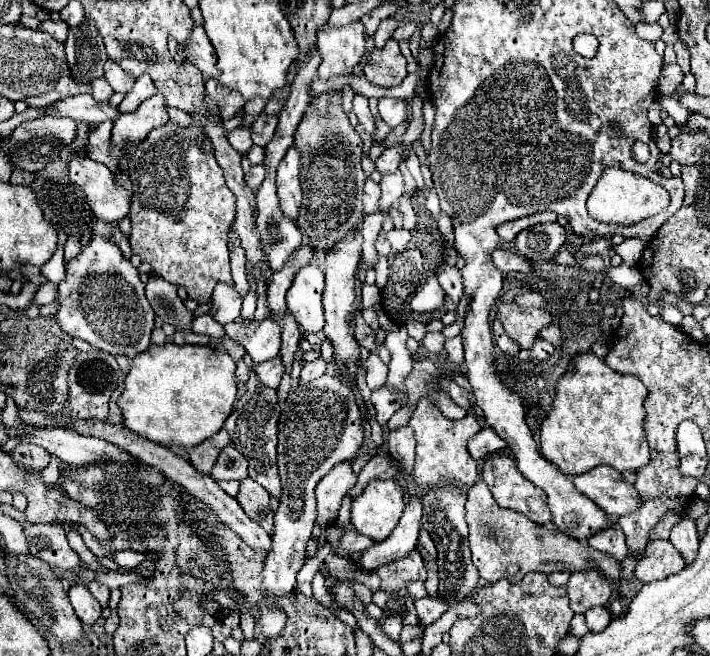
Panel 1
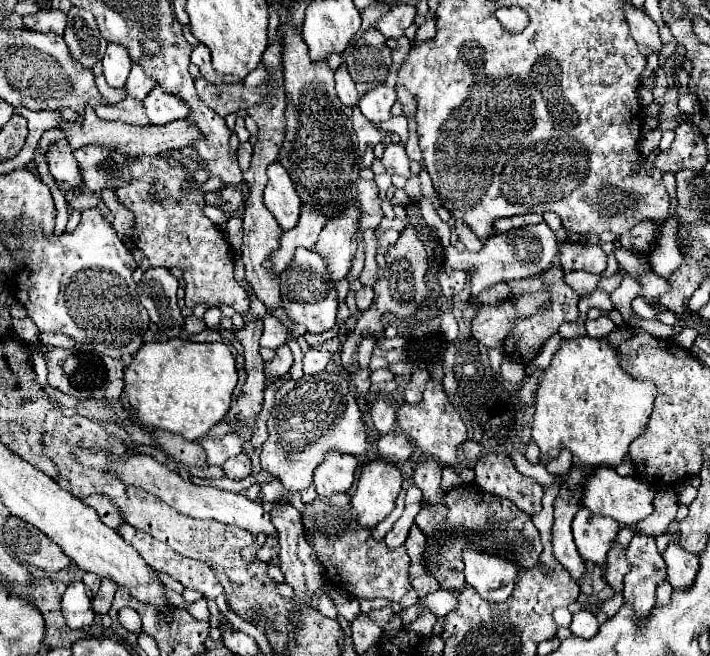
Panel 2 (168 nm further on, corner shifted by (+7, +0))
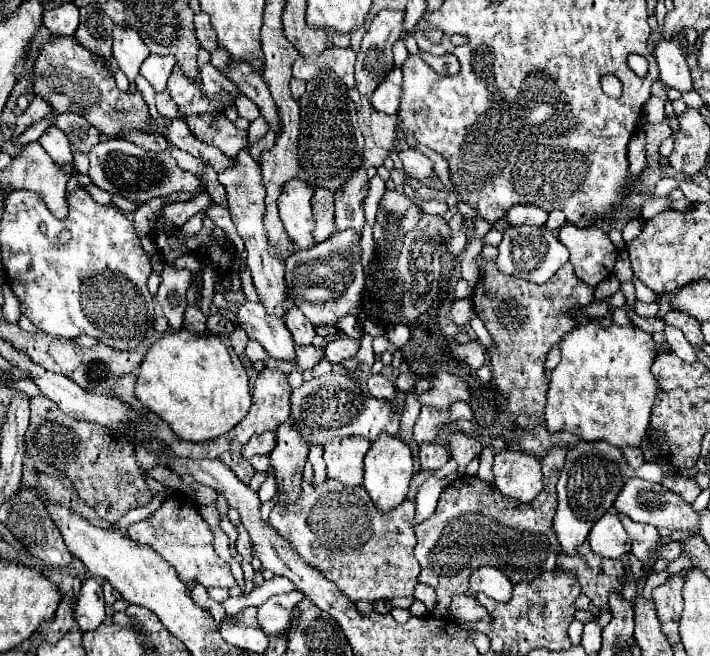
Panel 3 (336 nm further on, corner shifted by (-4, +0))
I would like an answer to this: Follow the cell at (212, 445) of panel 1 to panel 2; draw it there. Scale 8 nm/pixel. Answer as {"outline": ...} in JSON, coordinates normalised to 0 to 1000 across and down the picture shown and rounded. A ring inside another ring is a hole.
{"outline":[[[321,662],[307,671],[287,671],[282,674],[293,692],[293,710],[313,710],[321,698],[330,698],[344,689],[344,674],[332,662]]]}

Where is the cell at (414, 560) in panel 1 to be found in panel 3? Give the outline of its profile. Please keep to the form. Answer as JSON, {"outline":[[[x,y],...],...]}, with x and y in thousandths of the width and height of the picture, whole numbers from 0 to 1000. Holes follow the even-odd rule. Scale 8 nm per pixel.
{"outline":[[[427,732],[424,744],[427,756],[421,768],[407,774],[387,771],[379,784],[379,799],[404,820],[410,835],[415,835],[430,857],[449,863],[452,875],[472,887],[497,918],[582,909],[590,878],[590,857],[582,845],[582,765],[570,762],[554,780],[534,784],[511,741],[489,744],[475,732],[458,732],[444,741],[441,735]]]}

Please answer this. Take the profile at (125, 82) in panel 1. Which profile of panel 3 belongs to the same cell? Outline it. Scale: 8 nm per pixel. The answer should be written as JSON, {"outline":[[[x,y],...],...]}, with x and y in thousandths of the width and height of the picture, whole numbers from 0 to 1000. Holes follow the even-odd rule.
{"outline":[[[159,43],[159,85],[168,98],[168,107],[187,128],[196,116],[201,91],[210,85],[210,73],[201,67],[196,52],[185,43]]]}

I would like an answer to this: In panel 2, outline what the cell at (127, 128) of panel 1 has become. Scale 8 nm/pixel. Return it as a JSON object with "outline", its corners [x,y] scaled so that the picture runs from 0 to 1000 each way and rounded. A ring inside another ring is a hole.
{"outline":[[[220,128],[214,140],[203,149],[203,165],[211,189],[237,189],[268,174],[265,159],[259,159],[259,152],[254,152],[248,143],[231,140],[225,128]]]}

